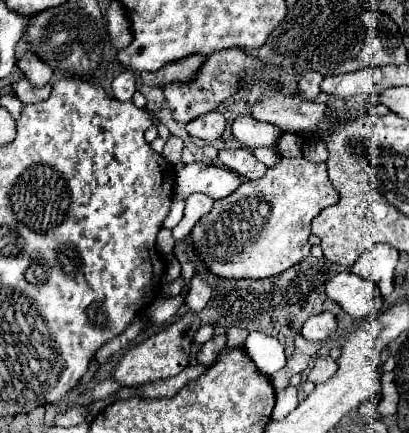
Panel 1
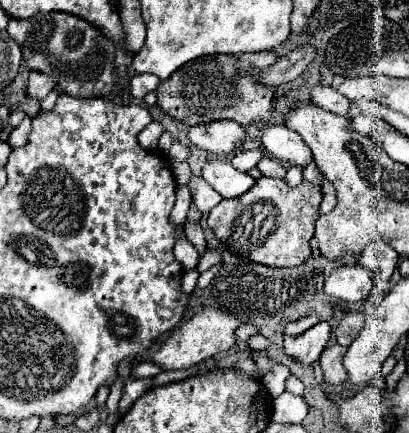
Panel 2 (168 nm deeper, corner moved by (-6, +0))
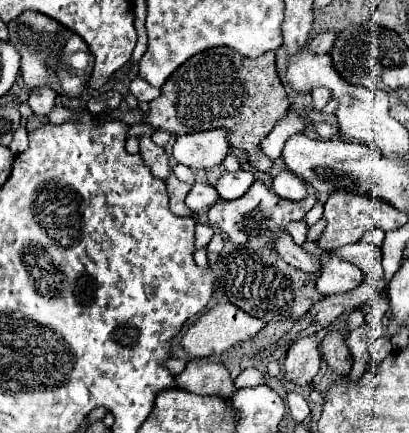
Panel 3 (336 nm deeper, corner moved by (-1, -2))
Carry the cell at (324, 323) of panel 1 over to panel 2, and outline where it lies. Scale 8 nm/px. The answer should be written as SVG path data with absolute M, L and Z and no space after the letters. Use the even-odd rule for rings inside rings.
M319 322L299 336L285 336L283 338L285 354L305 366L313 366L319 360L319 354L323 352L329 334L331 326L327 322Z

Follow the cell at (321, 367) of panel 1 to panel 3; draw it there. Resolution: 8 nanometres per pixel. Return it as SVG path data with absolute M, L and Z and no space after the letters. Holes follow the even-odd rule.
M338 330L328 332L326 338L322 340L322 358L328 364L330 370L334 370L338 376L346 378L350 374L352 366L352 354L346 346L346 340Z

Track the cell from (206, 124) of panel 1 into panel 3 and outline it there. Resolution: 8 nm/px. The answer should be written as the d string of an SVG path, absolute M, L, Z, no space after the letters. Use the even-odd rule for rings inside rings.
M206 130L186 136L178 136L172 146L172 156L190 168L212 168L224 162L230 144L226 140L226 130Z

